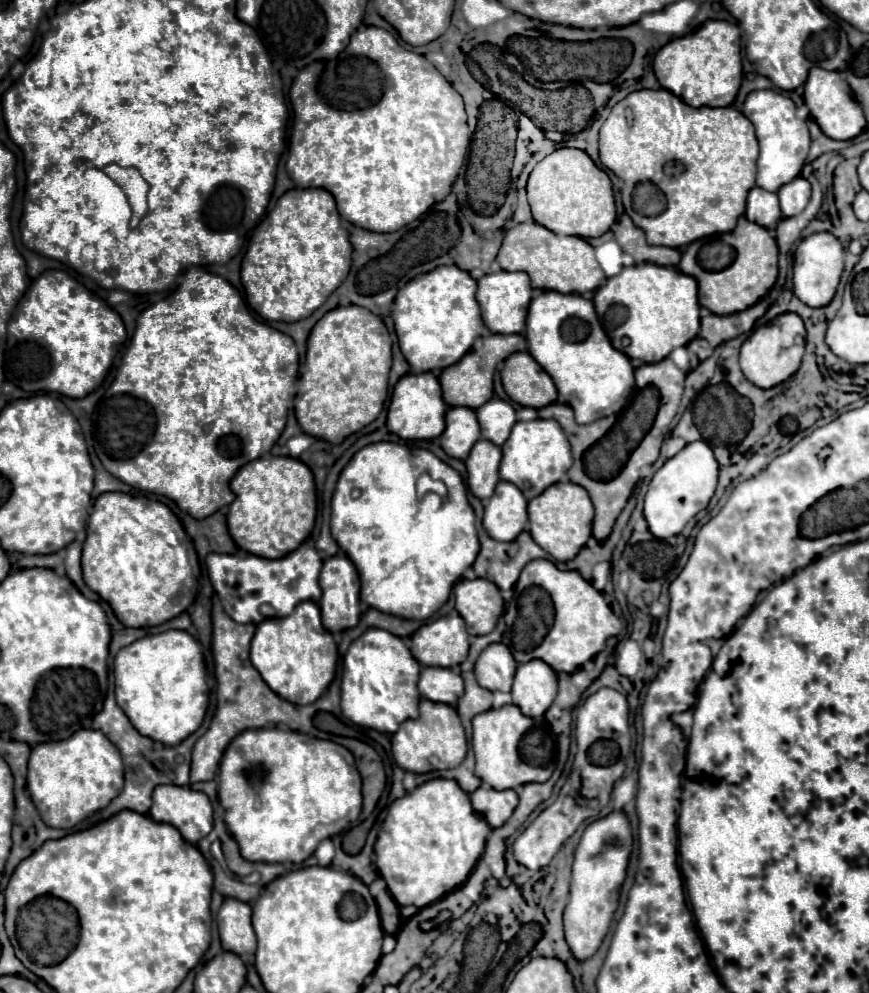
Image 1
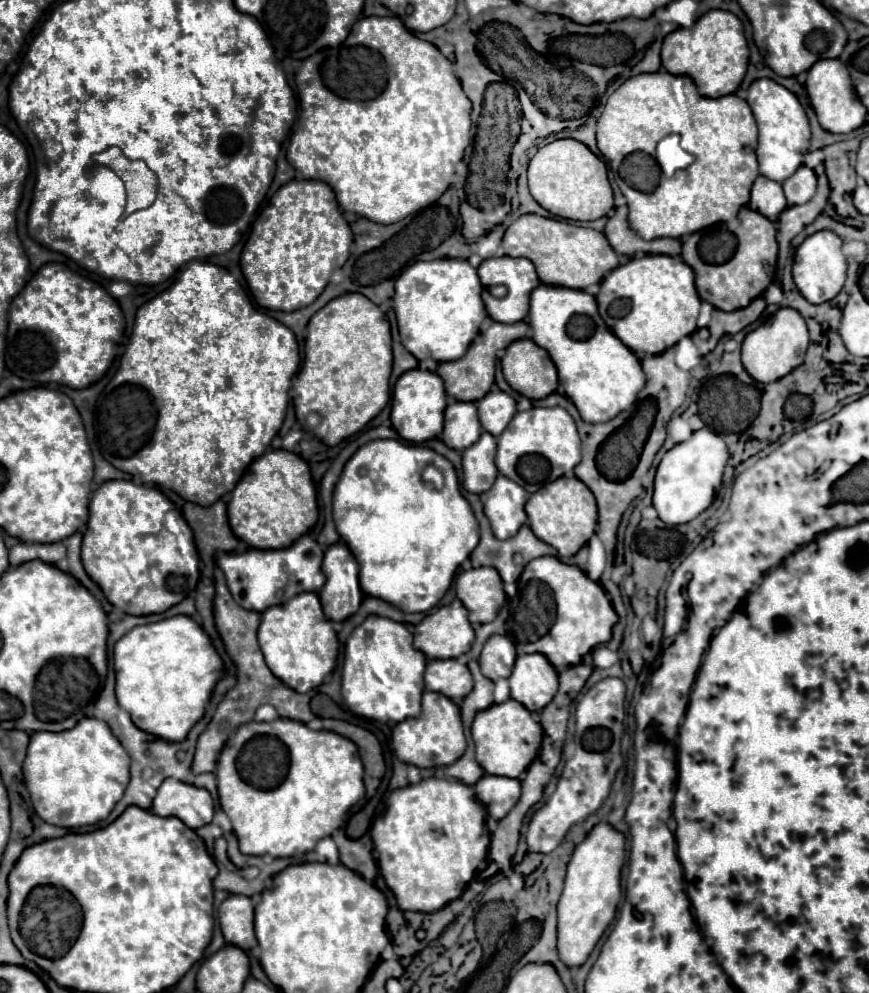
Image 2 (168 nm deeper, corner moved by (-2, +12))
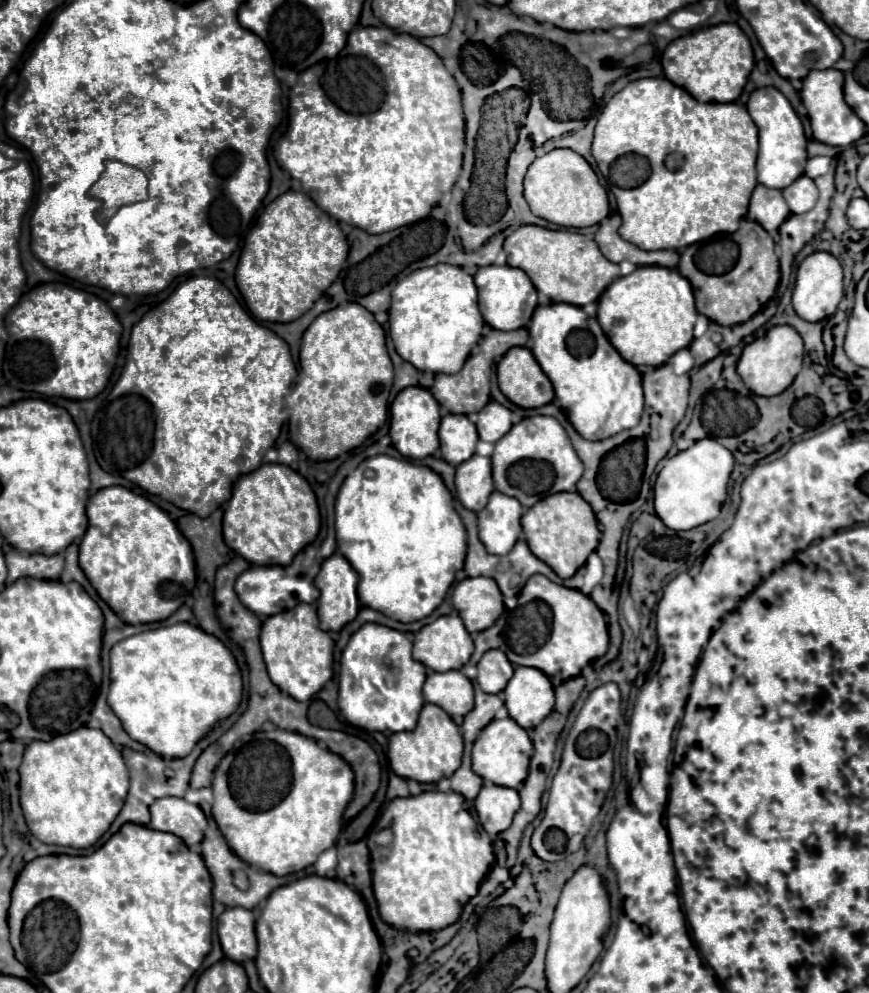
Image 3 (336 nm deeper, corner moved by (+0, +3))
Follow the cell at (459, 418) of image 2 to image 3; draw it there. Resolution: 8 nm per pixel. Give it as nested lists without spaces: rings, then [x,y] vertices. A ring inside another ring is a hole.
[[[446,415],[440,423],[440,453],[450,465],[460,465],[476,451],[476,425],[466,415]]]

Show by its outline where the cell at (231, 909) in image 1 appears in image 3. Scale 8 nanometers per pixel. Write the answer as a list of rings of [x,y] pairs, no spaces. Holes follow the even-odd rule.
[[[244,907],[226,909],[218,917],[218,937],[222,951],[232,961],[244,963],[256,957],[256,933],[254,933],[254,913]]]

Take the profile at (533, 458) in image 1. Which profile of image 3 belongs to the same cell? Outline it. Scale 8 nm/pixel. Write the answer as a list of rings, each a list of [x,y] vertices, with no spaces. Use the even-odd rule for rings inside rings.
[[[536,415],[522,419],[496,443],[492,453],[492,477],[496,489],[508,497],[516,497],[524,507],[532,507],[540,499],[560,491],[574,491],[582,471],[584,465],[580,457],[564,427],[554,417]]]

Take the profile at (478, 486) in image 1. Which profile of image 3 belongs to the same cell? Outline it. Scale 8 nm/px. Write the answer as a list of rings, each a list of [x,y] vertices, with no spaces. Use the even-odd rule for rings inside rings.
[[[474,455],[470,461],[464,461],[456,467],[456,493],[466,509],[476,513],[484,509],[492,491],[494,481],[490,457]]]

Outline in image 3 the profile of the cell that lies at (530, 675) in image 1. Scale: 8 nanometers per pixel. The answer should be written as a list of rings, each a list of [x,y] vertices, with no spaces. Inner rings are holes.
[[[516,667],[514,677],[508,681],[508,685],[504,689],[504,703],[508,707],[510,717],[514,717],[514,721],[518,721],[518,725],[522,725],[524,729],[532,729],[536,725],[540,725],[540,721],[546,719],[548,713],[552,711],[552,707],[554,707],[554,687],[552,687],[550,679],[540,669]]]

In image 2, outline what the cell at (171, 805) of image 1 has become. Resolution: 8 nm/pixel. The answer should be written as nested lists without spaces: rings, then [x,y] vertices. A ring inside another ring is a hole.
[[[174,778],[164,780],[158,788],[152,812],[156,816],[176,816],[192,830],[206,826],[214,816],[212,796],[208,790],[184,784]]]

